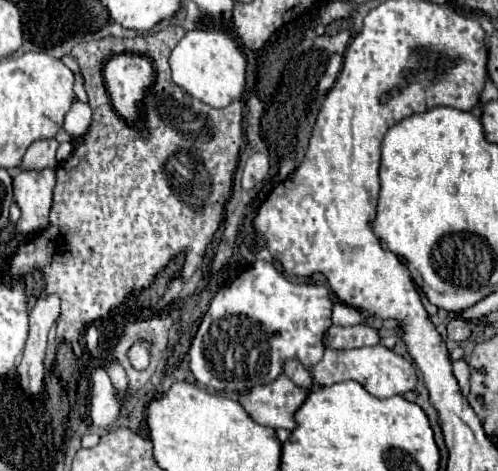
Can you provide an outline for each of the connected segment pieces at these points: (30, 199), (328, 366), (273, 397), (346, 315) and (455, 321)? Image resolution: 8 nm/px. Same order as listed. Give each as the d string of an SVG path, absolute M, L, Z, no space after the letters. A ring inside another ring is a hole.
M54 168L18 170L18 174L14 176L14 200L22 210L22 216L16 224L18 232L40 234L46 230L54 186Z
M364 346L364 348L354 348L354 350L326 348L324 358L316 366L310 366L308 372L312 374L314 386L332 386L336 382L356 380L376 398L390 398L396 394L404 394L408 390L414 390L418 382L416 368L412 366L412 362L388 350L386 346Z
M286 374L260 386L252 386L248 392L240 392L240 404L248 416L270 428L294 428L294 412L304 404L310 390L296 386Z
M338 302L332 308L332 322L338 326L356 326L362 322L362 316L356 308L350 308L350 306Z
M452 318L448 322L448 338L456 342L466 340L470 336L470 330L472 330L472 322L466 322L464 318Z

